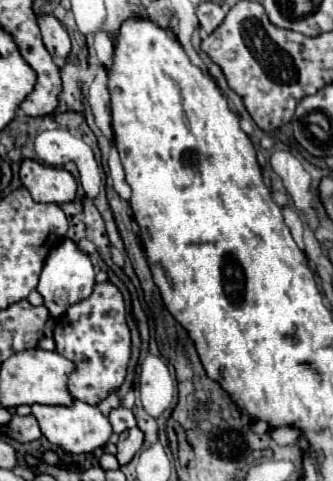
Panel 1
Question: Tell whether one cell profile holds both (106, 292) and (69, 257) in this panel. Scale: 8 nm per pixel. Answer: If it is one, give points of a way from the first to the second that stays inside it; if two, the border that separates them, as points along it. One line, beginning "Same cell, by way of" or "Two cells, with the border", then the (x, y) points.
Two cells, with the border (56, 320), (61, 318), (69, 307), (81, 302), (83, 299), (89, 298), (96, 282)

